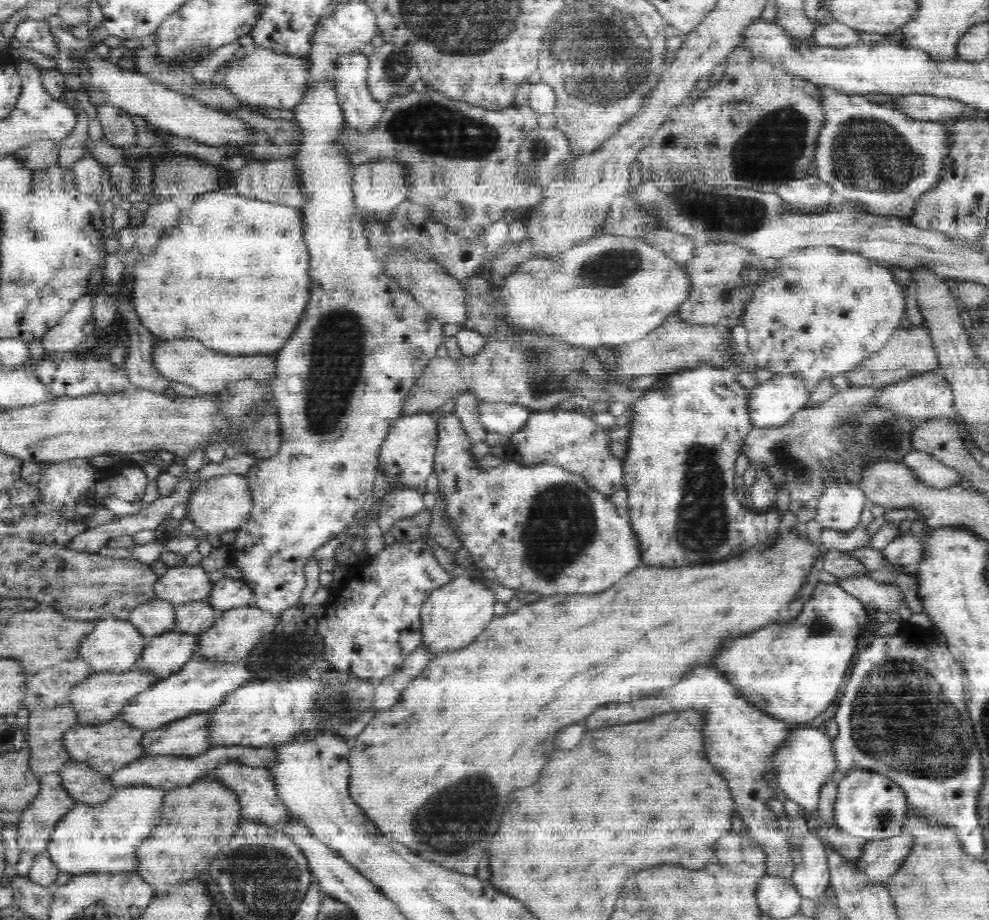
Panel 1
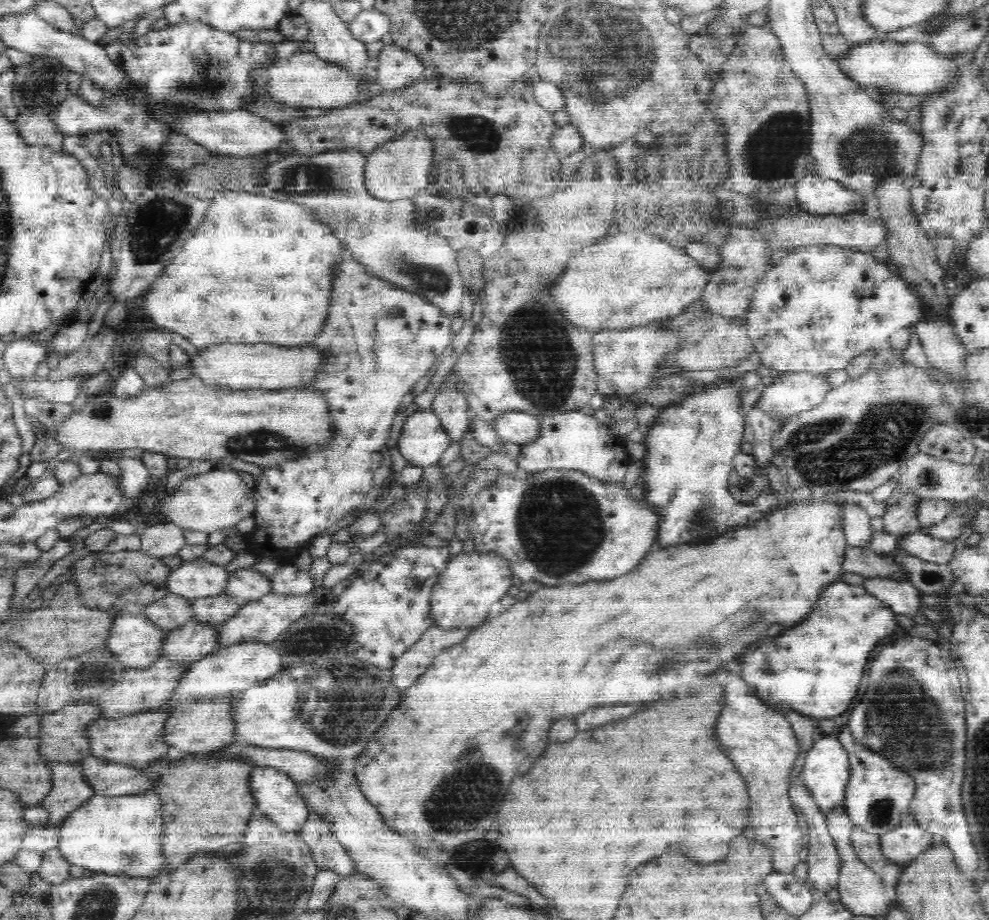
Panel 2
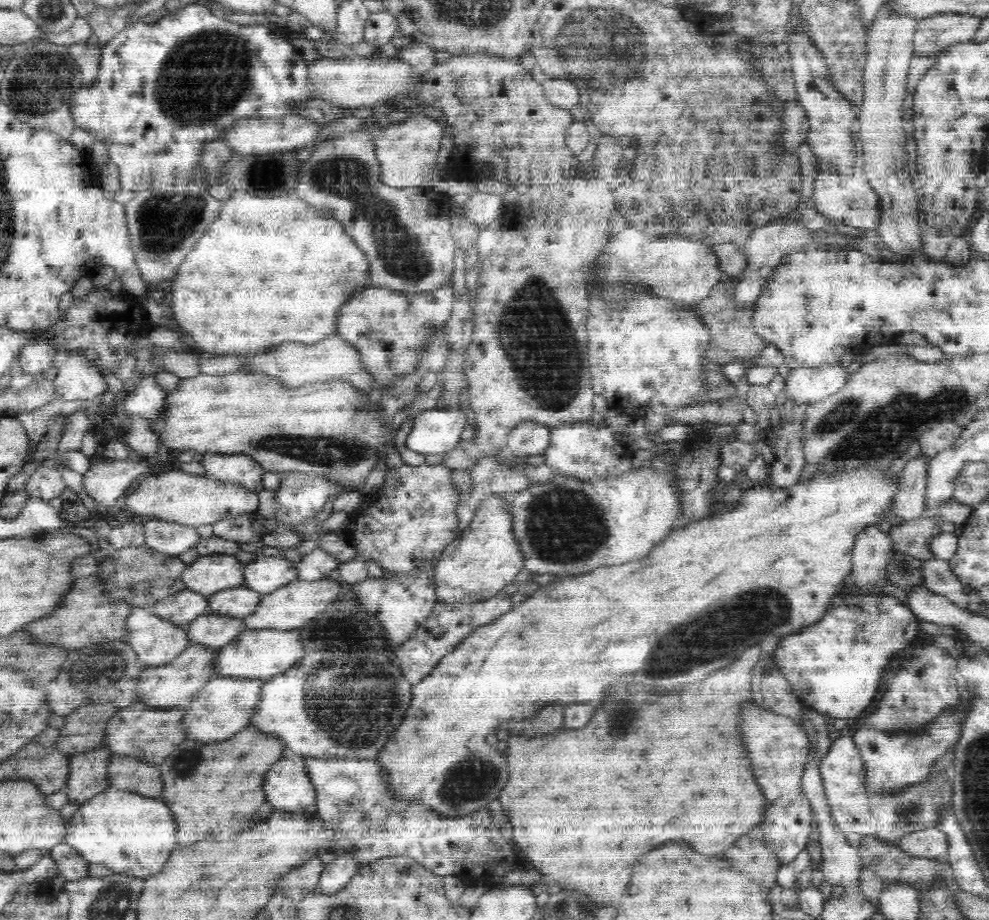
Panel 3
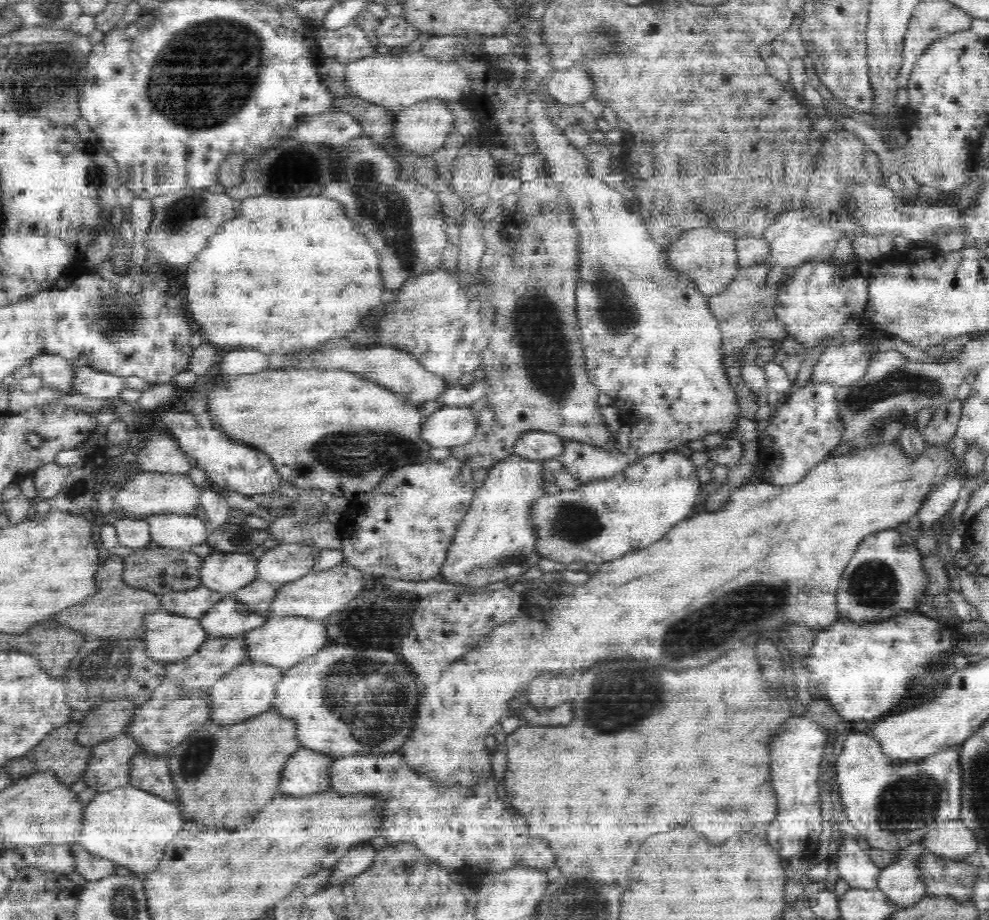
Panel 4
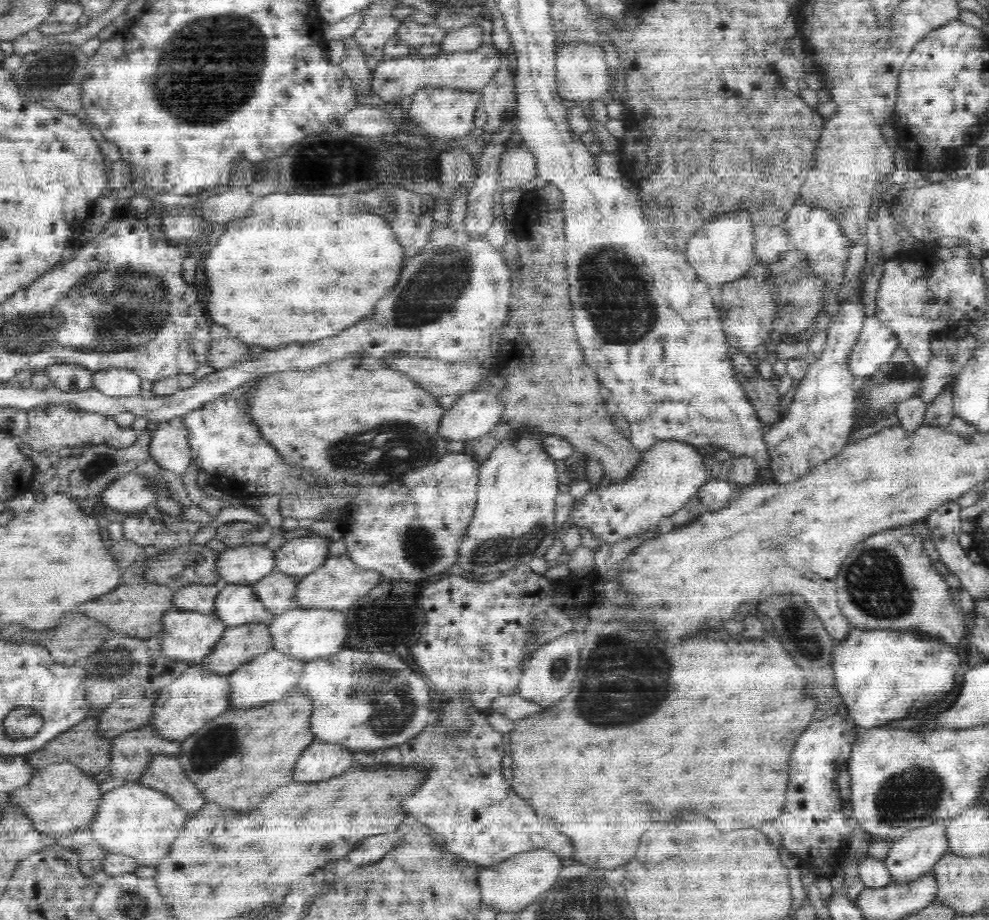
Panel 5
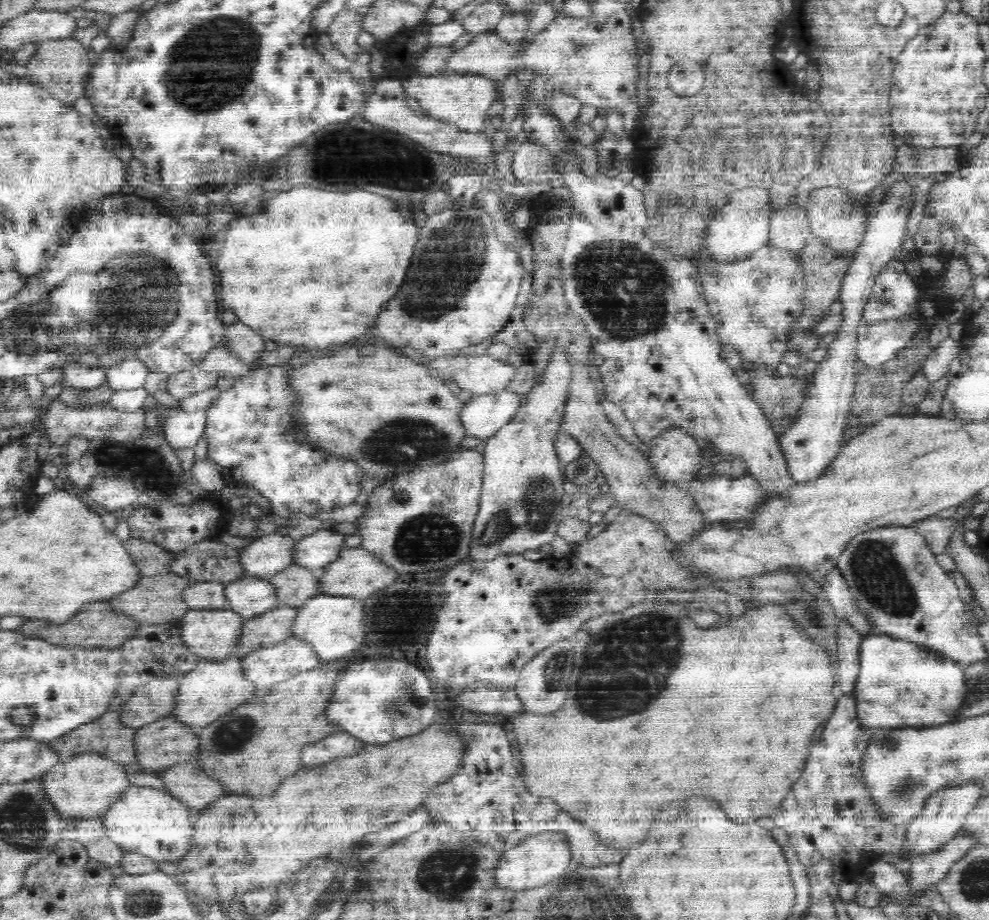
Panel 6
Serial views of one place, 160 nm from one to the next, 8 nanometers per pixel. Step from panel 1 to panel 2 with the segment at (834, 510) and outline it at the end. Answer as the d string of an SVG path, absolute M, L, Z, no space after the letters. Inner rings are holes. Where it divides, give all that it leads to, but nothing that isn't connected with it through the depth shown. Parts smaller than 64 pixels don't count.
M850 505L845 510L844 527L848 546L862 551L871 549L876 531L872 529L870 519L867 510L859 505Z

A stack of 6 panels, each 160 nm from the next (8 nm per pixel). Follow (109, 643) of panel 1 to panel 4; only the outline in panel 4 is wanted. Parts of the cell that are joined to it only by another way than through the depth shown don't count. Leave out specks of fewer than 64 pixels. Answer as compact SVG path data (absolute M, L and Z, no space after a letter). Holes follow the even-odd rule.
M168 611L146 615L147 631L143 640L149 655L167 664L192 656L210 638L202 620Z

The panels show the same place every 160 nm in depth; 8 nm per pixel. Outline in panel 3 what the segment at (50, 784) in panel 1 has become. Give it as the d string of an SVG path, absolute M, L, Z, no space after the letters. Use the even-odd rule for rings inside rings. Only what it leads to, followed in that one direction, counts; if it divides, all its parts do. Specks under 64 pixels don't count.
M107 745L73 755L67 784L69 800L81 804L110 787L109 764L114 755Z

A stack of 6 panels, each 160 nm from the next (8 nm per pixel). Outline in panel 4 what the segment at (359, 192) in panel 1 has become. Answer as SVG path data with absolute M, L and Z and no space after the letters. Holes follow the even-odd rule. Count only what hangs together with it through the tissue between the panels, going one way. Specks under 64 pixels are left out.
M426 98L397 112L395 117L395 137L402 149L422 156L438 151L444 146L450 132L456 128L454 112L448 108L444 98Z

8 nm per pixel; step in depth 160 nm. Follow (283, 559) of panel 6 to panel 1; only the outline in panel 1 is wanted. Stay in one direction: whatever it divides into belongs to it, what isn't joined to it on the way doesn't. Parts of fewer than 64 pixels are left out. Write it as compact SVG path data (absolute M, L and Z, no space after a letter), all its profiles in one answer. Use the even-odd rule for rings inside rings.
M202 565L169 567L155 584L156 598L169 600L176 606L210 596L214 583Z

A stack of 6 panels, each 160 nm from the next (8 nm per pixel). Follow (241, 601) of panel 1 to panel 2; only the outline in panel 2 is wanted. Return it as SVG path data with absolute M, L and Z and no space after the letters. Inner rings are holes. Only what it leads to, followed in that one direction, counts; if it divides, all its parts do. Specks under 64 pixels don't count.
M238 568L232 571L225 592L245 602L256 601L273 589L273 578L254 569Z

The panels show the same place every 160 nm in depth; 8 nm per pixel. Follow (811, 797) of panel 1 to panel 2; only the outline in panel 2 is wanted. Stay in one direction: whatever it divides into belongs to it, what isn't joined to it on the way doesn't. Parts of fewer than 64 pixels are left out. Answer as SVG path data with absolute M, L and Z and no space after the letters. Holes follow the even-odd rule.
M822 736L805 758L806 762L802 762L801 765L801 778L805 780L807 787L811 788L820 809L826 814L833 812L848 814L846 791L851 779L851 764L842 741L836 736Z

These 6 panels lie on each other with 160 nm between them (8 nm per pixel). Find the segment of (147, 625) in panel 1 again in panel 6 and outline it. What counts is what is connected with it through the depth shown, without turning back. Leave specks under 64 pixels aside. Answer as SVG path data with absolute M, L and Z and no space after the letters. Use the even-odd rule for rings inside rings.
M193 581L183 592L183 599L194 610L230 609L225 590L226 584L222 581Z

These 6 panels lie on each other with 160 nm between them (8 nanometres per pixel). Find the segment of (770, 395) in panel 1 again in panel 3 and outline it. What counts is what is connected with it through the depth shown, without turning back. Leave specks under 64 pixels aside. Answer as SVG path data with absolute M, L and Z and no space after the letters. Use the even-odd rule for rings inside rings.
M838 361L813 368L796 368L787 379L787 393L798 405L817 403L846 386L852 374Z

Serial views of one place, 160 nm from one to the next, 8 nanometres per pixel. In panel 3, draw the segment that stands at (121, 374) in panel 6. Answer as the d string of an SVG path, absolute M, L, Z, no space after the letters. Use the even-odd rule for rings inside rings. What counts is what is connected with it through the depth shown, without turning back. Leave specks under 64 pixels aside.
M76 353L62 356L58 368L55 385L61 400L96 400L108 392L101 370Z

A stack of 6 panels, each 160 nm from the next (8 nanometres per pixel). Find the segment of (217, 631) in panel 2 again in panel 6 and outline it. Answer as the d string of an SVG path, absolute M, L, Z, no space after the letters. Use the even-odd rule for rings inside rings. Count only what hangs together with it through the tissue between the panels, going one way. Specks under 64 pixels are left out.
M244 576L230 581L225 590L231 609L240 612L246 620L276 608L277 594L277 586L264 576Z

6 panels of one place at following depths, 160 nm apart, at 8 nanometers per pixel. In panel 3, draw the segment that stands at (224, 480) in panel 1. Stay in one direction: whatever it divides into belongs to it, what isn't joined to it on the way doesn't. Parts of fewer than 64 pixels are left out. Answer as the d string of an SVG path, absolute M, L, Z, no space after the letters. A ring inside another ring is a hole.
M172 466L169 472L147 475L137 481L126 493L123 516L137 514L180 522L190 526L218 522L226 514L257 510L258 495L242 486L218 484L205 476L194 476Z

